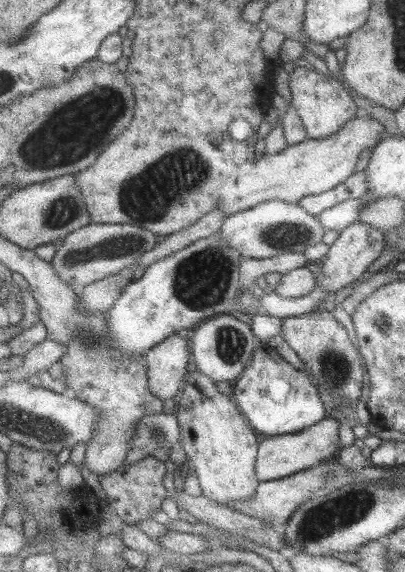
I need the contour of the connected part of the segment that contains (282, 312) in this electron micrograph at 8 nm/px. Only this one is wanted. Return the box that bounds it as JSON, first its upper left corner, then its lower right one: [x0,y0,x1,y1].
[260,287,334,319]

